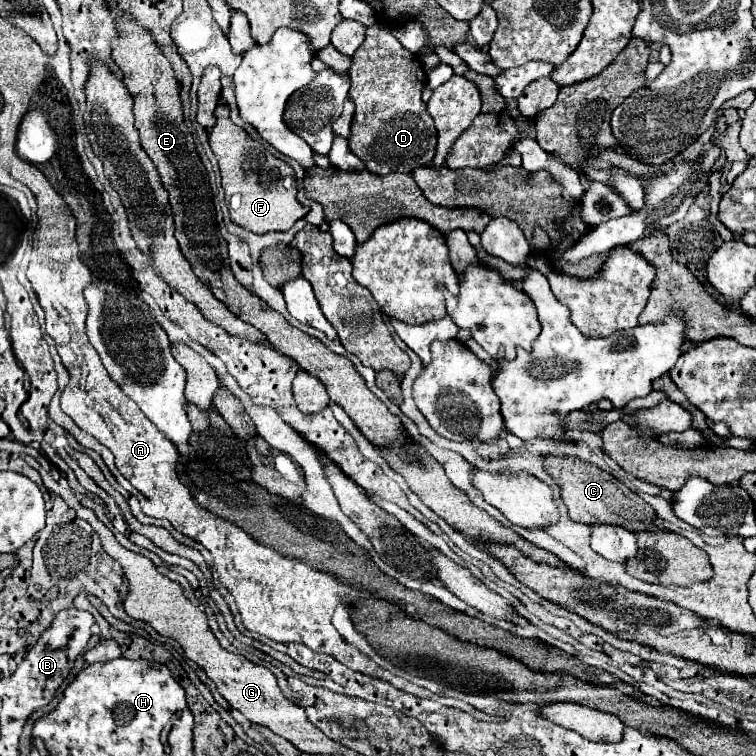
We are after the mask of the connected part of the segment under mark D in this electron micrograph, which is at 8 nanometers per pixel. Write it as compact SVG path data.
M374 23L366 31L366 41L352 55L352 67L348 75L352 81L350 97L356 105L348 145L350 151L366 163L368 171L376 175L386 175L390 171L410 173L416 167L430 165L436 151L436 127L434 119L426 111L426 103L422 101L422 89L426 87L426 73L422 61L406 47L402 47L402 43L392 35L392 31L386 25Z

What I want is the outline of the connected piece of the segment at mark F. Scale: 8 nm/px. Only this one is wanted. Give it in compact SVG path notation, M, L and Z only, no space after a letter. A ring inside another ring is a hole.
M220 103L216 107L216 125L210 129L210 147L218 159L222 187L226 193L226 205L230 207L230 217L234 223L254 231L254 233L268 233L268 231L286 231L298 219L306 217L310 211L302 203L298 203L296 193L296 177L294 169L274 157L262 143L252 139L242 127L234 125L230 119L230 107ZM232 197L240 197L238 203L232 207Z

